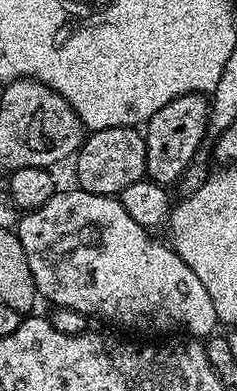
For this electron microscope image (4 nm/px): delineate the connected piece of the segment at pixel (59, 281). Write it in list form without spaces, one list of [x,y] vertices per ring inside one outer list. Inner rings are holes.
[[[74,190],[67,194],[55,192],[48,204],[23,213],[16,225],[20,244],[31,265],[37,293],[54,306],[67,306],[87,316],[95,314],[98,318],[107,318],[118,326],[127,326],[142,334],[174,334],[183,330],[186,333],[183,335],[194,340],[211,337],[220,323],[212,296],[208,296],[196,272],[192,272],[192,268],[188,268],[188,264],[184,264],[184,260],[180,260],[177,252],[165,241],[153,242],[151,231],[136,224],[117,197]]]

